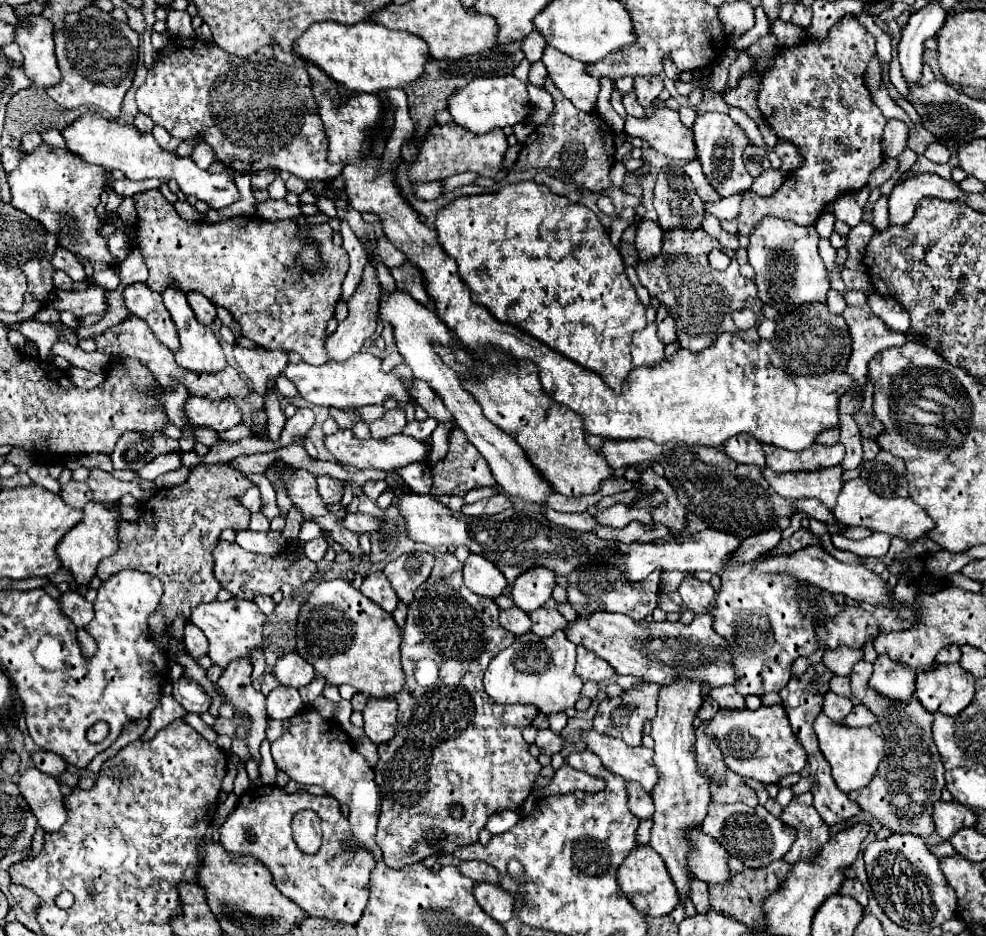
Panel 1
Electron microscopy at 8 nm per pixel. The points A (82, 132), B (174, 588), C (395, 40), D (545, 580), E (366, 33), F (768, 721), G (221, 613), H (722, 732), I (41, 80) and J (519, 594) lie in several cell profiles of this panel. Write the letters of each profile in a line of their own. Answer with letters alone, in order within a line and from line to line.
A
B
C E
D J
F H
G
I

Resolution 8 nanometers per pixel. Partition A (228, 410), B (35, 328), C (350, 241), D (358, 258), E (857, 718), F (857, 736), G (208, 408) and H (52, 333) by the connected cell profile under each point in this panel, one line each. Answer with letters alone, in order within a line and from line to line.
A G
B H
C D
E
F

